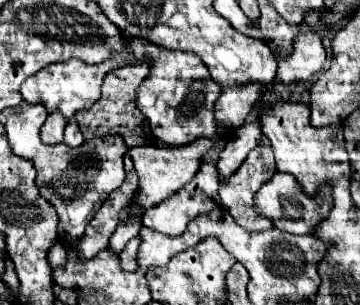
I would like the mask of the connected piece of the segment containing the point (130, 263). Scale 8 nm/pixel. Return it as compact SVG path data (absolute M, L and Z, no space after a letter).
M134 237L128 241L128 245L124 247L124 251L120 253L120 259L122 259L122 269L124 271L136 271L138 269L138 263L136 263L136 253L138 253L138 245L140 245L140 237Z

